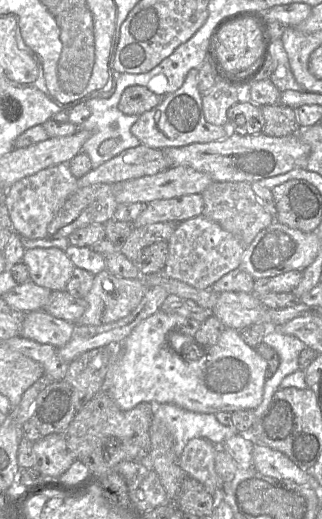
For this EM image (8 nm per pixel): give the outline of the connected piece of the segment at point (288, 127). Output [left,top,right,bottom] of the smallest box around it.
[261,104,299,137]

